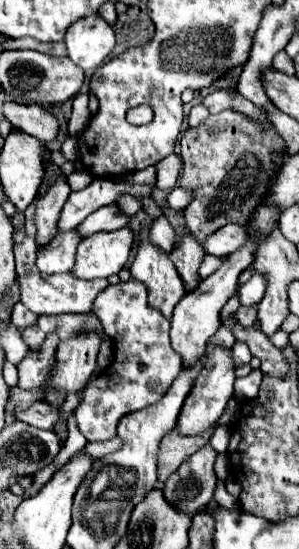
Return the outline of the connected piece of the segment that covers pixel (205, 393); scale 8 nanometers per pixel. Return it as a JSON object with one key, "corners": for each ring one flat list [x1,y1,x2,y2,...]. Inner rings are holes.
{"corners":[[212,348,210,356,206,360,206,368,194,382,194,390,190,390,188,398,184,400,184,406,178,416,178,434,180,436,198,436,200,432,212,428,218,424,230,396,234,394,234,364,232,364,232,352,222,348]]}

